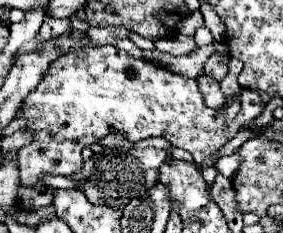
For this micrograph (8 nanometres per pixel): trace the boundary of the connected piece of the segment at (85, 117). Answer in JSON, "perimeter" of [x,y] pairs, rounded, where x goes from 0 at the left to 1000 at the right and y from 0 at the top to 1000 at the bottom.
{"perimeter":[[[251,129],[251,163],[265,180],[286,180],[286,197],[208,232],[201,258],[173,275],[131,386],[81,429],[81,464],[60,489],[95,506],[95,549],[124,567],[124,601],[67,644],[74,798],[117,807],[145,738],[223,755],[279,738],[293,704],[286,644],[300,627],[322,627],[329,609],[350,609],[385,567],[442,567],[463,609],[569,584],[604,627],[647,635],[682,661],[682,695],[703,721],[746,661],[760,661],[788,618],[802,618],[852,541],[866,541],[880,515],[929,481],[929,455],[880,455],[880,472],[852,472],[852,489],[802,541],[774,472],[746,472],[724,455],[689,343],[611,318],[590,292],[562,292],[519,258],[477,258],[406,197],[343,197],[286,129]]]}

